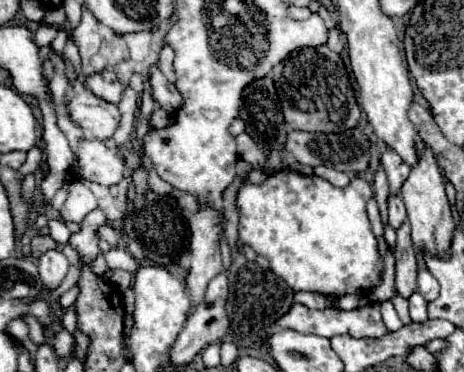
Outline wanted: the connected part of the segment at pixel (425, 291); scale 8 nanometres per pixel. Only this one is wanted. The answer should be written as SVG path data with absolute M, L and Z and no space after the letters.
M419 271L417 291L423 295L425 301L433 301L439 295L439 283L429 271Z

